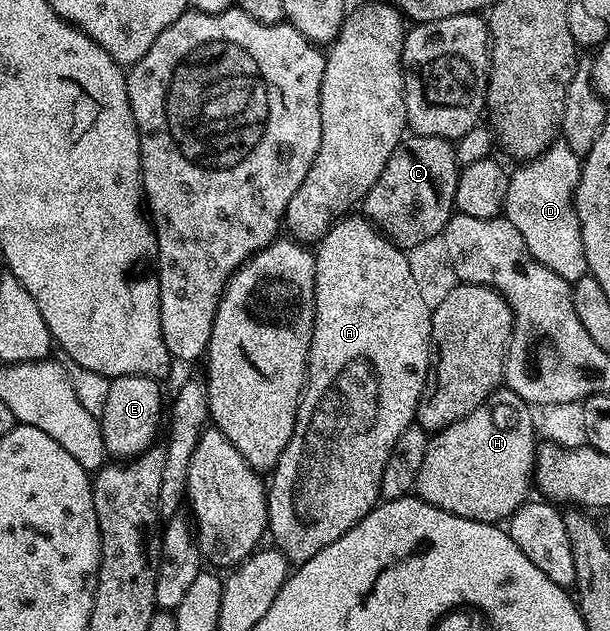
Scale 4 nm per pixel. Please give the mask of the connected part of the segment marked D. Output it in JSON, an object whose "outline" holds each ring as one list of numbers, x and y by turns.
{"outline":[[556,142,543,151,541,156,535,157,530,162,518,165,516,172,510,173,507,181,507,193,503,203,503,212,513,226,517,226,517,234,525,238,525,246,541,266,549,266,553,274,561,279,574,282,582,276,588,275,587,259,585,258,585,246,581,238,581,226,575,213,575,188,579,184,579,173,581,171,581,158,569,150,569,146,562,142]]}

